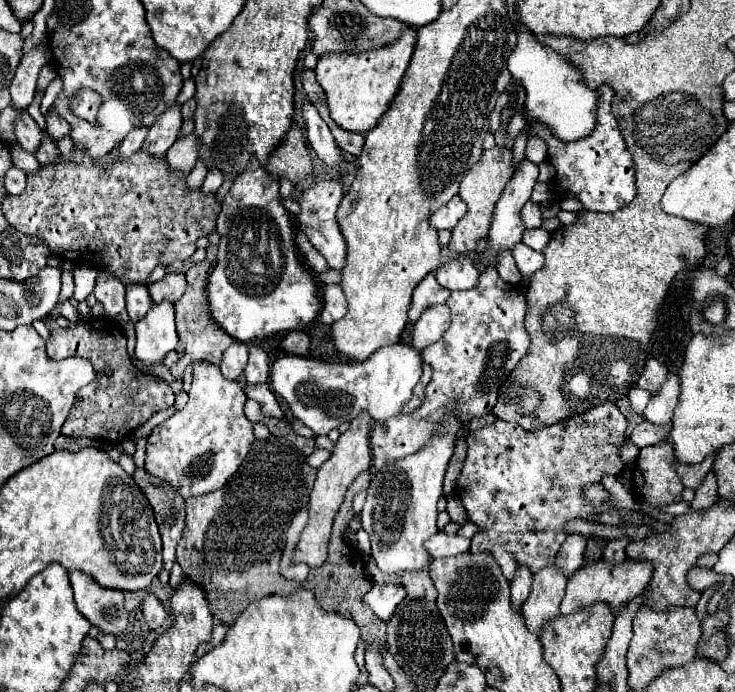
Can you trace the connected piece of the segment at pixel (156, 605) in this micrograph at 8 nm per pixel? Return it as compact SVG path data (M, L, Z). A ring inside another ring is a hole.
M145 594L143 602L141 602L141 610L143 610L145 622L149 624L151 630L157 630L157 628L163 626L165 618L167 618L167 612L165 612L163 604L159 602L159 598L155 594Z

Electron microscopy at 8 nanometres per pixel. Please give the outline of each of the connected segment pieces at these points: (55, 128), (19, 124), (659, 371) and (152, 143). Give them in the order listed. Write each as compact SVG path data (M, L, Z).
M49 108L49 112L45 114L47 120L47 132L53 140L59 140L61 136L69 134L69 122L61 116L57 116L57 112L53 112L53 108Z
M19 112L17 120L15 120L15 128L13 128L17 142L27 150L27 152L35 152L37 146L41 144L41 128L37 126L37 122L27 114L27 112Z
M649 358L643 372L641 372L641 376L639 376L639 380L637 380L637 384L641 388L645 388L647 392L655 394L659 390L659 386L663 384L665 376L667 376L667 368L661 362L657 362L655 358Z
M175 104L157 118L157 124L153 124L153 128L149 130L143 148L155 156L163 156L177 140L181 132L181 124L183 124L181 104Z

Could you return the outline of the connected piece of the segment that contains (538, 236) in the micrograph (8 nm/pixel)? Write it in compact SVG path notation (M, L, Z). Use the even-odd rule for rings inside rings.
M543 228L525 230L525 236L523 236L523 242L525 242L529 248L537 250L537 252L543 252L545 246L549 244L549 240L551 240L551 232L547 232L547 230L543 230Z

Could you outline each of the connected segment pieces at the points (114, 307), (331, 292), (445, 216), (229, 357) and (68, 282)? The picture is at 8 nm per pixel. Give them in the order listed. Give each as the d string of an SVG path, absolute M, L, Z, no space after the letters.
M111 272L97 274L97 300L103 304L105 316L115 318L125 310L125 286Z
M337 284L321 286L321 296L323 296L323 306L321 306L321 312L317 316L317 320L321 324L331 324L331 322L345 316L347 302L345 302L341 288L337 288Z
M455 196L431 216L431 226L435 226L437 230L443 230L443 228L453 230L457 222L465 216L465 212L467 212L467 204L459 196Z
M233 342L221 360L221 372L229 380L237 380L243 374L243 368L247 364L247 344L245 342Z
M63 271L61 283L61 296L59 296L59 300L69 300L71 294L73 294L73 274L68 271Z

